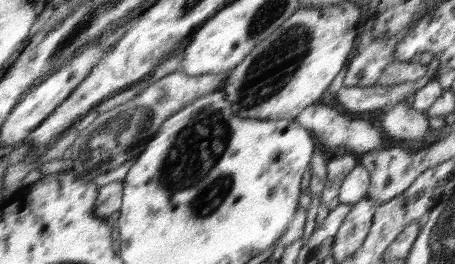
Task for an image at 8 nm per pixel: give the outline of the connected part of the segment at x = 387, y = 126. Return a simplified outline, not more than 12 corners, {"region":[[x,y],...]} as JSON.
{"region":[[408,102],[386,107],[384,132],[426,145],[430,125]]}

